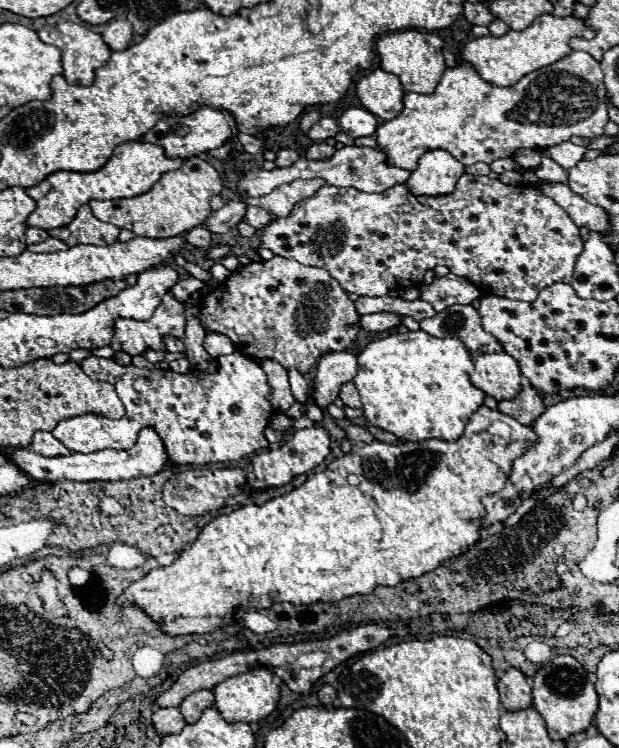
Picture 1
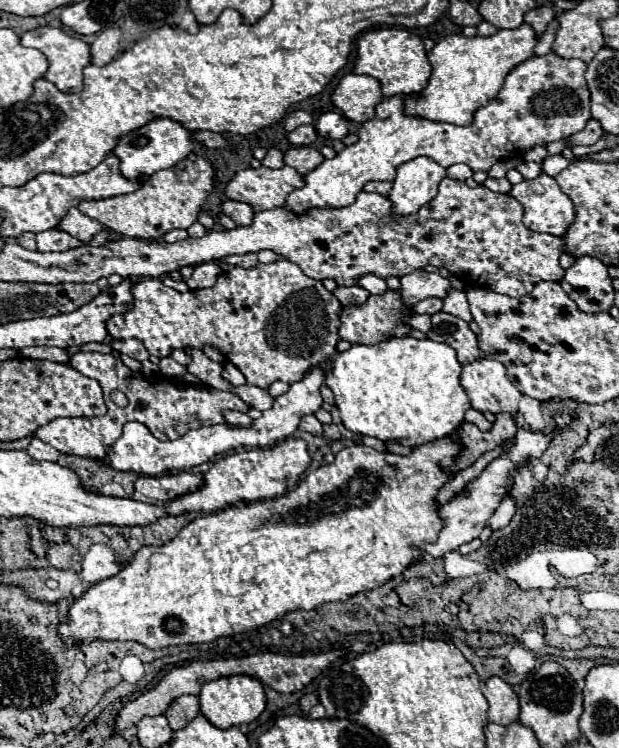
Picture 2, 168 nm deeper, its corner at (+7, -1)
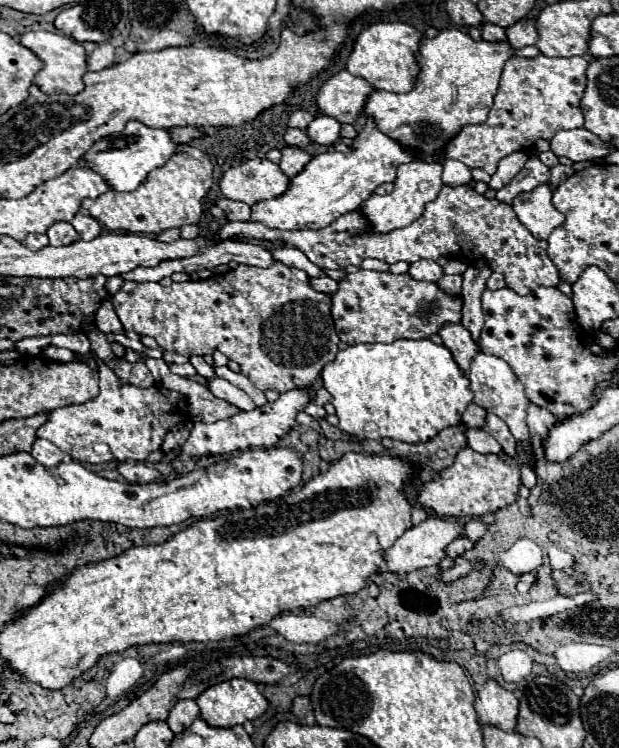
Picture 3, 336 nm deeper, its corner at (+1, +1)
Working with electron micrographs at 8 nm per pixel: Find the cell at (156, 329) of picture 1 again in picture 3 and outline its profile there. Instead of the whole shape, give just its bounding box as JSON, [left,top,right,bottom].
[112,262,340,392]

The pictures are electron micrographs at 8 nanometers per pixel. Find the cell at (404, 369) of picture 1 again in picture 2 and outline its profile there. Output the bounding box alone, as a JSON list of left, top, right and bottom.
[326,336,470,448]

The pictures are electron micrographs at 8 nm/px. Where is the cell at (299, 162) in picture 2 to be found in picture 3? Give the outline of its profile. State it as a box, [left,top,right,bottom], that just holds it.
[280,146,312,178]

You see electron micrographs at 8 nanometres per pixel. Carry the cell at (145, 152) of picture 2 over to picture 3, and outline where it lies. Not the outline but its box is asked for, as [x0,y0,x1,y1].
[84,122,178,192]

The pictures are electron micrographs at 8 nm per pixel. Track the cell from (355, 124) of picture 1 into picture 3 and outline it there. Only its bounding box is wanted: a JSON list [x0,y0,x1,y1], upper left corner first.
[306,116,340,146]

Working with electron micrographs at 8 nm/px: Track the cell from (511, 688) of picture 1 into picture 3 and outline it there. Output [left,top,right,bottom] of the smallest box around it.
[476,680,518,732]

